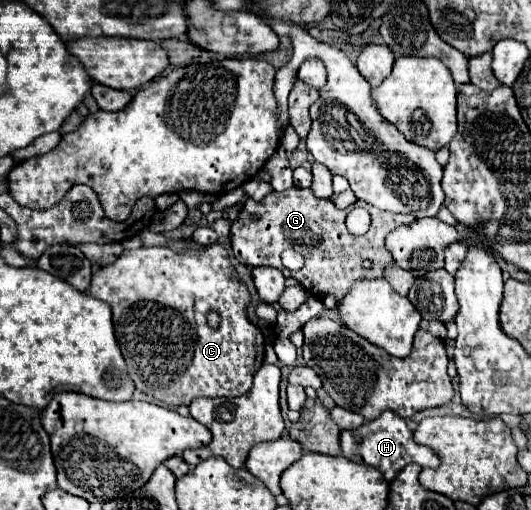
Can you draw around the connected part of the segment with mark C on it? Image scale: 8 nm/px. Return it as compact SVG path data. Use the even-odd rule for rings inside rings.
M213 243L213 245L207 245L203 247L201 251L193 249L193 247L187 247L185 251L177 253L173 251L171 247L163 245L163 247L139 247L139 249L131 249L131 251L123 251L115 263L111 265L105 265L101 267L93 279L91 279L91 287L89 287L89 293L97 299L103 299L111 305L113 309L113 325L117 327L115 335L117 335L117 341L119 341L119 347L121 347L121 353L125 357L125 363L129 367L129 375L135 383L135 387L167 405L189 405L195 397L239 397L239 395L245 395L249 389L251 389L251 381L253 381L253 375L255 371L263 365L263 333L257 325L253 325L247 317L247 307L251 305L251 295L245 287L245 283L239 279L239 275L235 273L235 267L231 265L231 259L225 251L225 247L221 243ZM211 311L217 311L221 321L219 321L219 327L213 329L209 327L207 323L207 315Z

